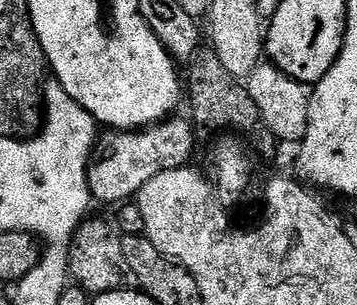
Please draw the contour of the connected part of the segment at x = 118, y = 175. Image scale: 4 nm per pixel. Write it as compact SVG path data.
M170 118L167 122L155 121L153 124L142 127L141 130L110 130L97 139L90 155L90 165L86 168L86 184L90 190L91 199L98 202L114 202L122 204L133 199L138 190L152 180L152 176L160 176L160 172L181 170L187 165L190 153L194 150L195 127L182 118Z

